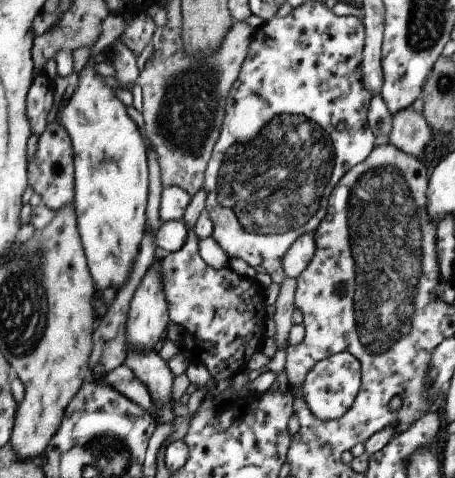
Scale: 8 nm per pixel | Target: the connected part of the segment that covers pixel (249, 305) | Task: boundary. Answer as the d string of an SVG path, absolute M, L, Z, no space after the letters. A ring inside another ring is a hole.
M187 230L186 242L173 253L168 253L159 267L163 272L163 291L167 298L169 319L182 326L190 336L194 336L196 348L192 350L204 350L208 348L208 360L204 362L210 371L213 380L217 383L232 378L236 373L246 368L248 361L254 352L260 351L265 341L262 332L265 322L266 302L263 301L265 291L256 283L255 279L249 279L236 273L233 269L214 269L200 257L198 249L199 236L194 230Z

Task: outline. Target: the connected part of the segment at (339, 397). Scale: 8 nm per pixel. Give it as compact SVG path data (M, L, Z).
M349 352L334 353L320 359L306 375L302 383L303 396L312 402L313 411L322 421L343 417L355 403L361 387L361 364Z

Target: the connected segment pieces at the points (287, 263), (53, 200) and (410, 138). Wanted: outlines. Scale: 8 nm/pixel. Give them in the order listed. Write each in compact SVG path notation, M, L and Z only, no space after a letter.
M314 232L302 233L283 256L282 264L286 277L297 279L310 264L316 247Z
M57 121L49 122L46 130L39 136L37 152L27 162L27 182L40 194L48 208L57 211L72 205L75 195L74 151L68 131Z
M408 107L393 116L393 127L388 137L388 142L399 151L422 159L426 146L433 138L433 132L422 114Z

